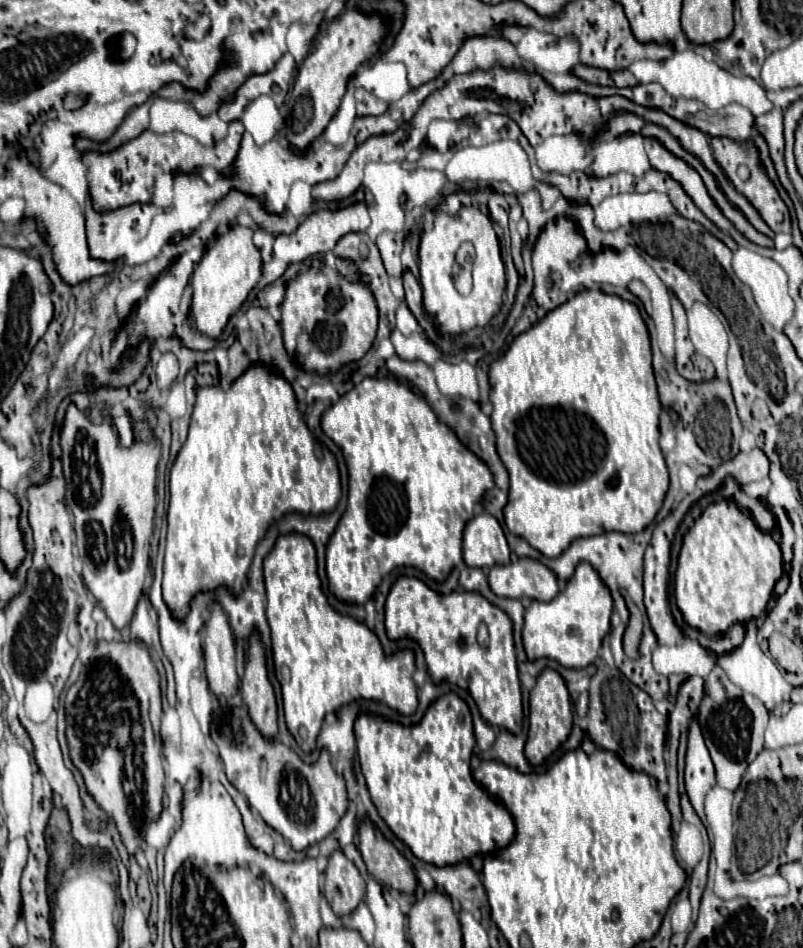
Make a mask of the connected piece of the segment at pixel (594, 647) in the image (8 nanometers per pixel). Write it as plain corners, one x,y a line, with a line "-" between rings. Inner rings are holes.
582,562
576,566
574,576
568,580
564,592
550,602
532,602
524,614
524,650
530,662
538,658
552,658
566,668
586,668
598,656
602,638
610,630
612,596
610,590
600,582
600,576
592,566
-
574,628
574,632
570,632

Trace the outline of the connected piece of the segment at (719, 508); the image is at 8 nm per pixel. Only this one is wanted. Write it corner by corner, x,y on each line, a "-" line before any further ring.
716,502
704,510
704,514
694,522
694,526
684,536
684,544
678,556
676,570
676,604
684,620
704,634
726,632
732,624
746,624
758,618
768,600
772,598
774,584
782,576
782,552
772,536
756,530
756,524
748,514
744,514
732,502

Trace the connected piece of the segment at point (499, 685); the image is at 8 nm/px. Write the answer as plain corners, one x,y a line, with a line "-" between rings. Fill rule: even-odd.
404,576
390,588
386,600
386,632
390,640
410,638
420,644
434,684
452,682
466,688
490,726
508,730
510,734
520,734
524,714
512,622
508,622
508,616
502,610
496,610
496,606
486,598
480,598
480,594
438,594
418,578
-
480,624
486,624
490,634
488,646
484,648
476,640

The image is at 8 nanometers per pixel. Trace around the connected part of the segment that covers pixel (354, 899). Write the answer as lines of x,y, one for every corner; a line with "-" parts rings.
336,850
328,858
324,896
332,906
336,916
352,914
358,904
364,900
366,882
360,876
358,868
344,856
342,850

